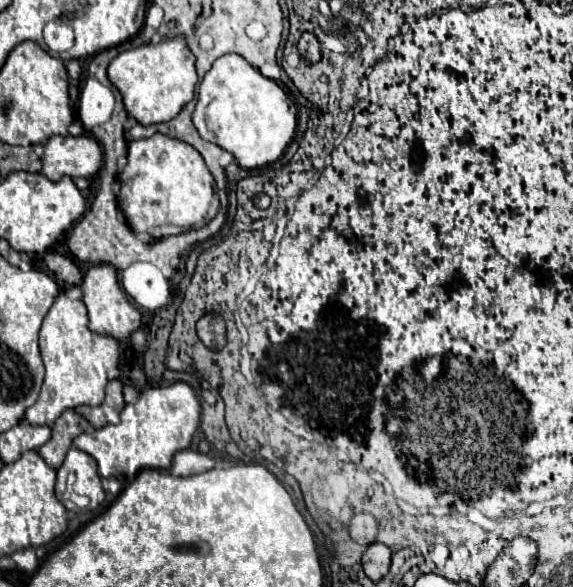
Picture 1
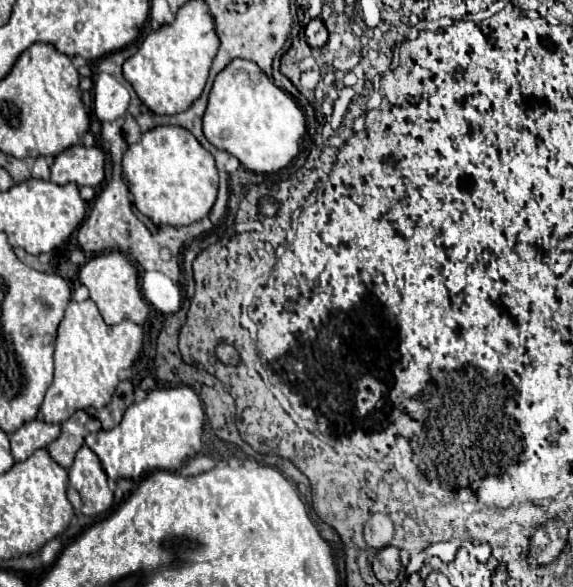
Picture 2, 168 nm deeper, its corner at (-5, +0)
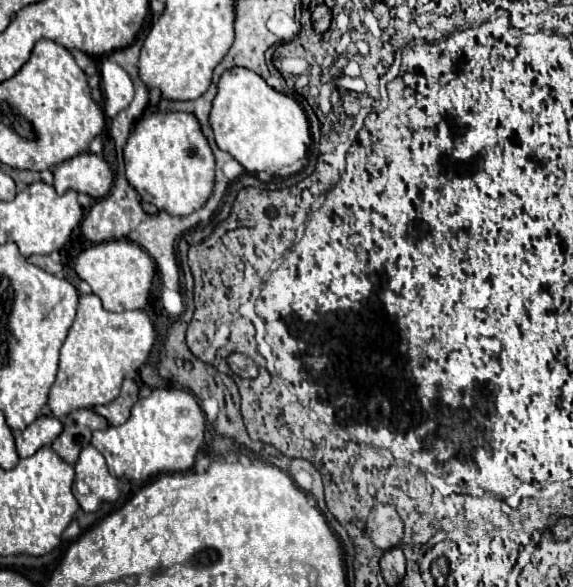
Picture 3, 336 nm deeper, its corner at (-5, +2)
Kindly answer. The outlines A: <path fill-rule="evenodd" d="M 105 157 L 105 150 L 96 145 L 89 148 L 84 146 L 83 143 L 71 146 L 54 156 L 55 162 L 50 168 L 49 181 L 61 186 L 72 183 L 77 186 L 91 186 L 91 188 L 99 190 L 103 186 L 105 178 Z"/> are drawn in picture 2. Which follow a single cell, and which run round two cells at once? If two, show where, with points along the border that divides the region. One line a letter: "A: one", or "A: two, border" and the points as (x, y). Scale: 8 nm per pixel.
A: one

